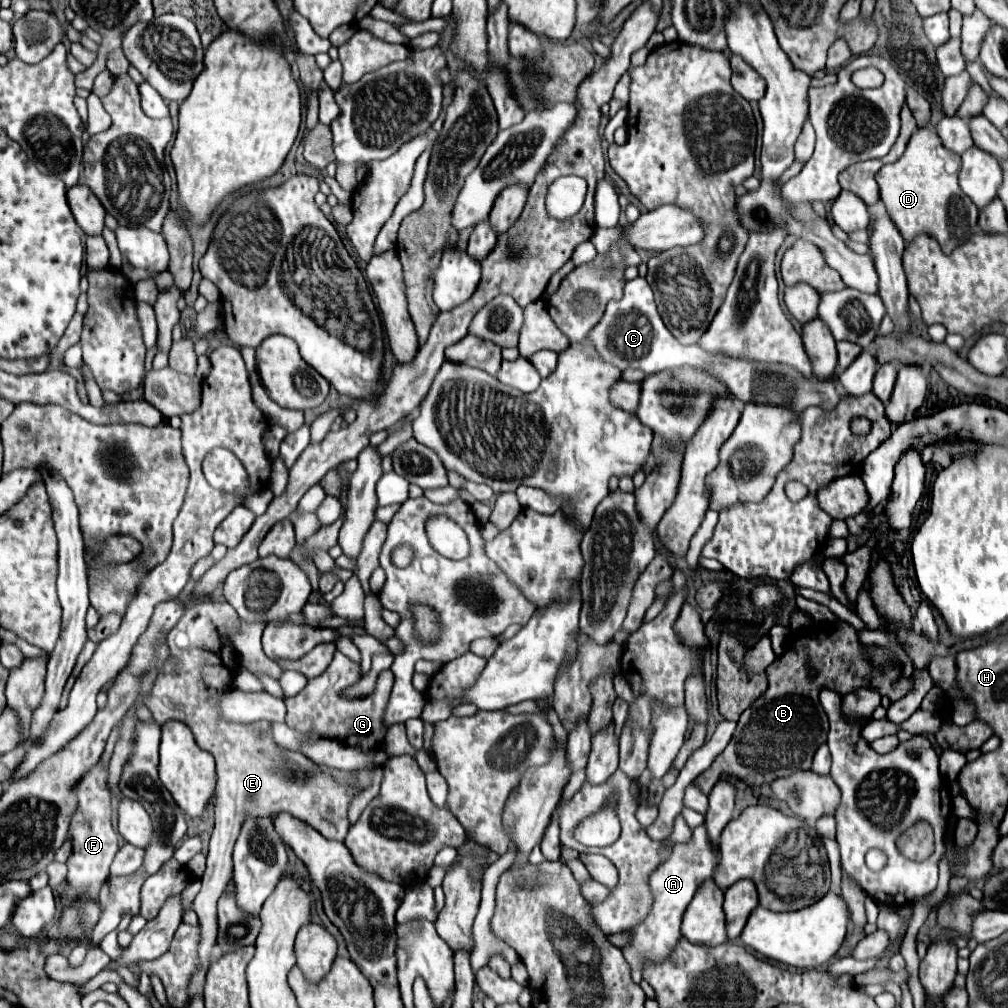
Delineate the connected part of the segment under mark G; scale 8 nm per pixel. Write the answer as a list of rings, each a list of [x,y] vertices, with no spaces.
[[[335,651],[333,661],[325,669],[323,675],[309,679],[305,689],[297,697],[285,699],[285,705],[287,705],[285,723],[291,729],[301,731],[301,733],[317,733],[321,737],[329,737],[329,739],[347,743],[349,747],[361,747],[365,753],[375,751],[377,745],[383,743],[385,733],[387,733],[387,725],[385,725],[383,717],[385,717],[385,707],[391,697],[395,675],[391,673],[390,669],[381,671],[373,693],[369,693],[367,697],[345,699],[343,691],[357,685],[361,681],[361,677],[363,677],[361,665],[351,661],[343,653]]]

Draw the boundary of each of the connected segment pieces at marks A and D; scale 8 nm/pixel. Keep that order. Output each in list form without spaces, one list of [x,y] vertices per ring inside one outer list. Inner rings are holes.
[[[705,825],[697,827],[693,831],[693,837],[687,845],[677,845],[675,855],[671,855],[663,865],[659,865],[651,875],[649,875],[649,889],[653,895],[653,905],[647,913],[647,917],[627,929],[631,933],[631,943],[623,947],[623,955],[631,967],[631,977],[635,983],[641,983],[641,961],[643,955],[647,959],[659,959],[677,945],[681,937],[681,921],[687,905],[691,903],[697,885],[713,875],[713,867],[717,865],[717,857],[713,857],[713,849],[709,849],[709,837],[705,837]]]
[[[931,127],[917,129],[899,161],[883,165],[875,179],[887,213],[905,241],[911,241],[917,233],[929,233],[947,253],[951,253],[979,231],[977,205],[969,201],[959,187],[959,155],[945,149],[941,137]]]

